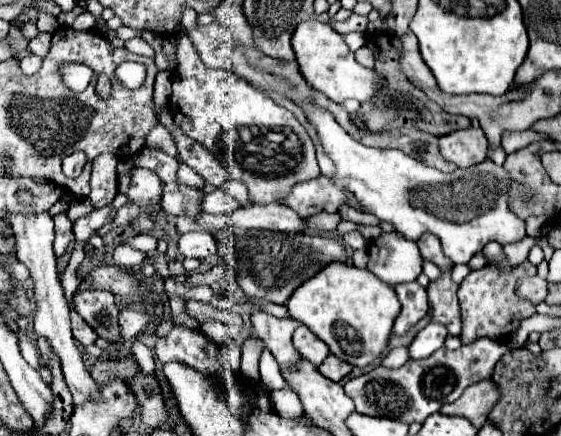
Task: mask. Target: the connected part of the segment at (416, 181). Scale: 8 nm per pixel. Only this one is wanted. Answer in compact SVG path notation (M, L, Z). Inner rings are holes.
M294 84L286 86L286 94L304 110L308 124L318 136L318 144L324 148L326 156L332 158L336 172L334 176L320 174L318 178L294 184L286 196L278 198L278 204L292 208L300 216L312 216L322 210L336 212L340 206L350 204L348 194L352 194L362 212L390 222L396 232L410 240L418 240L424 232L436 234L442 242L444 254L454 264L468 264L470 258L492 240L510 244L526 236L524 222L508 210L508 174L492 160L444 174L400 150L378 150L356 142L326 108L320 108L310 96L300 98ZM450 184L452 198L448 196Z

